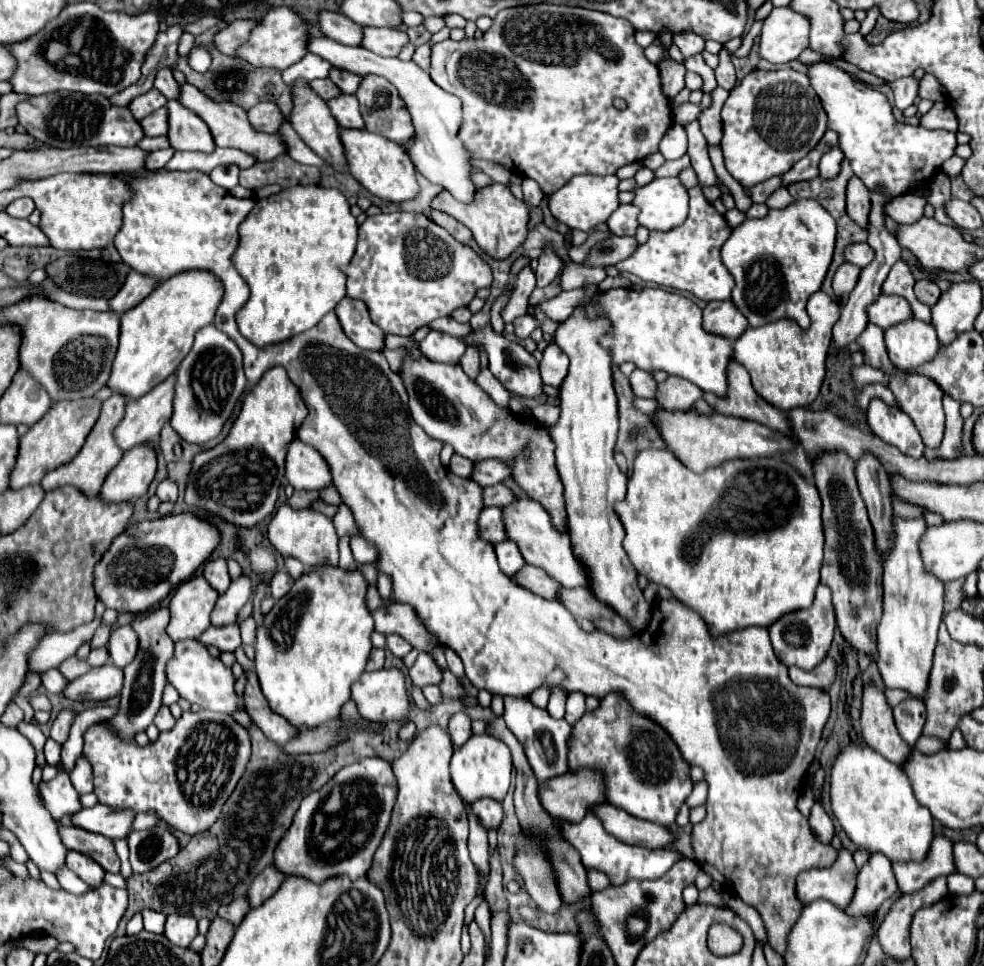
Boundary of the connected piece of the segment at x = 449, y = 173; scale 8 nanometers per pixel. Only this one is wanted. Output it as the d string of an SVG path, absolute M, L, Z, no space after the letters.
M310 36L306 42L306 50L328 60L334 68L348 70L348 72L354 72L360 76L368 76L368 74L384 76L390 84L394 84L412 116L414 140L412 140L412 146L406 150L406 154L408 154L410 162L414 164L416 172L420 172L432 184L438 184L444 190L448 190L458 202L464 202L464 204L474 202L478 188L472 182L472 162L470 162L472 154L464 148L462 140L458 138L458 130L464 122L460 98L438 88L432 82L432 78L428 76L428 72L422 70L420 66L412 64L412 60L402 62L398 58L376 56L374 52L368 52L360 46L344 46L340 42L324 38L324 36L320 36L320 38Z

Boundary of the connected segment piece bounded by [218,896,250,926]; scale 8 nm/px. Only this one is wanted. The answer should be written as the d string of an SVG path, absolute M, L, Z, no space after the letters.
M240 896L240 898L232 900L232 904L226 904L224 908L220 908L218 916L224 916L226 920L232 920L234 926L238 926L244 920L244 916L246 916L248 910L250 910L248 898L246 896Z

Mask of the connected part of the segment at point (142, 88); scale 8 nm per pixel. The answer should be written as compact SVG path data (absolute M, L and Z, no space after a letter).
M170 26L166 32L160 32L154 46L146 52L146 58L144 58L144 64L142 64L142 78L140 82L132 84L130 88L122 90L120 94L112 96L112 104L120 104L120 106L126 106L132 98L148 92L152 88L152 82L154 82L154 76L160 68L170 68L176 58L178 58L178 40L182 36L182 28L180 26Z

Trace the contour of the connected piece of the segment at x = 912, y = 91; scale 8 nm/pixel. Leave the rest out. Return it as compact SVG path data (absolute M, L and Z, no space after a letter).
M912 76L890 82L890 88L894 92L894 106L898 110L906 110L908 106L912 106L914 98L918 96L918 80L914 80Z

